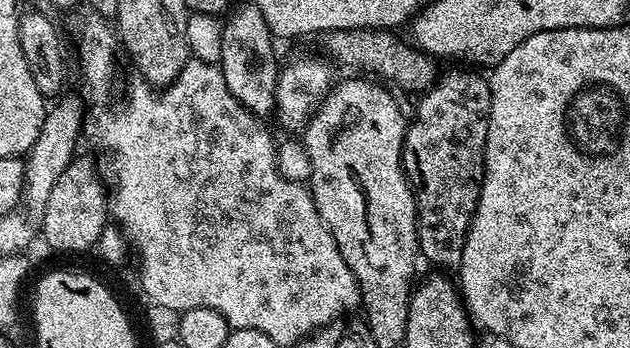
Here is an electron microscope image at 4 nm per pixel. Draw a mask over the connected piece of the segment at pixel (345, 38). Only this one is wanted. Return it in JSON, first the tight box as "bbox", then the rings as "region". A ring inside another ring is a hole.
{"bbox":[321,28,439,92],"region":[[[363,28],[360,30],[327,30],[321,35],[322,46],[331,54],[329,57],[342,66],[372,66],[387,83],[395,82],[406,90],[425,92],[439,77],[439,63],[424,50],[409,41],[401,42],[390,28]]]}

